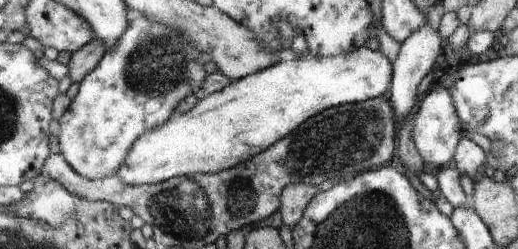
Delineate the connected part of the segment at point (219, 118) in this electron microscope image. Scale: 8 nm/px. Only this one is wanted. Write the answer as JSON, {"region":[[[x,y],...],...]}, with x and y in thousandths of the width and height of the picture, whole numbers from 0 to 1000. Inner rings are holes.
{"region":[[[707,185],[678,201],[649,229],[579,229],[566,245],[537,245],[508,285],[452,321],[429,365],[402,378],[390,406],[353,462],[332,462],[330,478],[305,514],[282,526],[263,558],[237,667],[222,711],[239,739],[270,747],[301,739],[334,711],[369,711],[380,699],[413,699],[463,655],[477,651],[492,618],[517,602],[529,574],[550,554],[595,478],[635,434],[691,418],[749,386],[761,261],[732,201],[716,205]]]}

